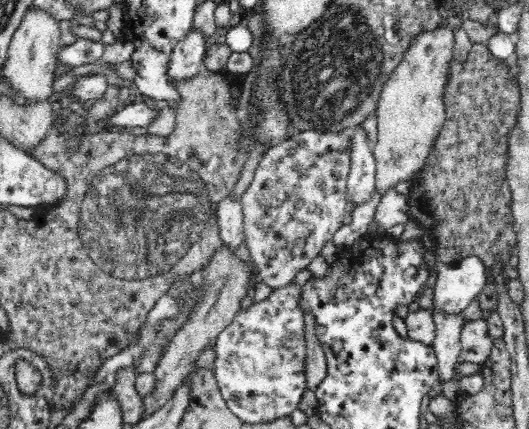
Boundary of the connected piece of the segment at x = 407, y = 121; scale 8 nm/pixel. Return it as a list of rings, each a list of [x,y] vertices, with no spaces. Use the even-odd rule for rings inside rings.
[[[439,25],[431,31],[418,33],[390,79],[384,83],[376,109],[378,139],[373,151],[375,187],[380,197],[392,185],[416,178],[446,123],[444,92],[454,63],[453,30],[450,26]]]

